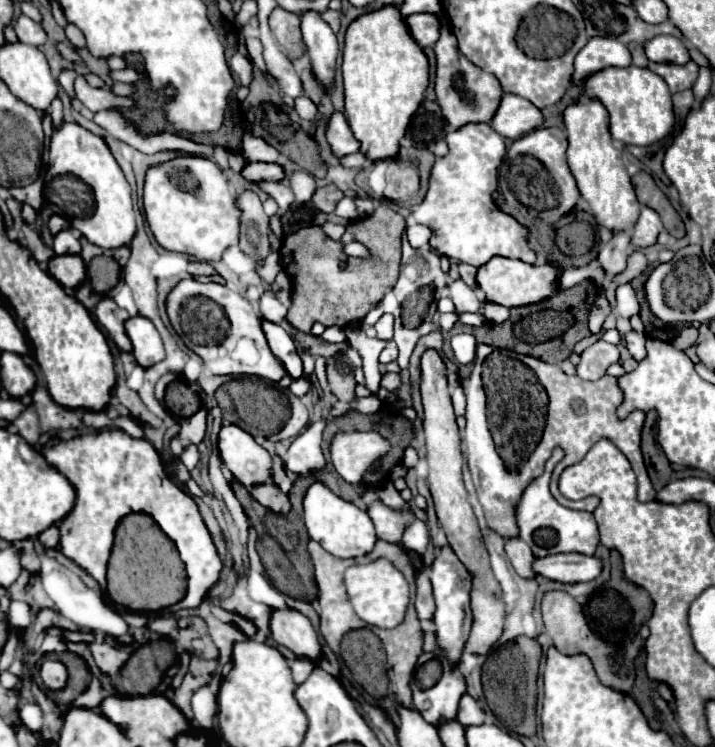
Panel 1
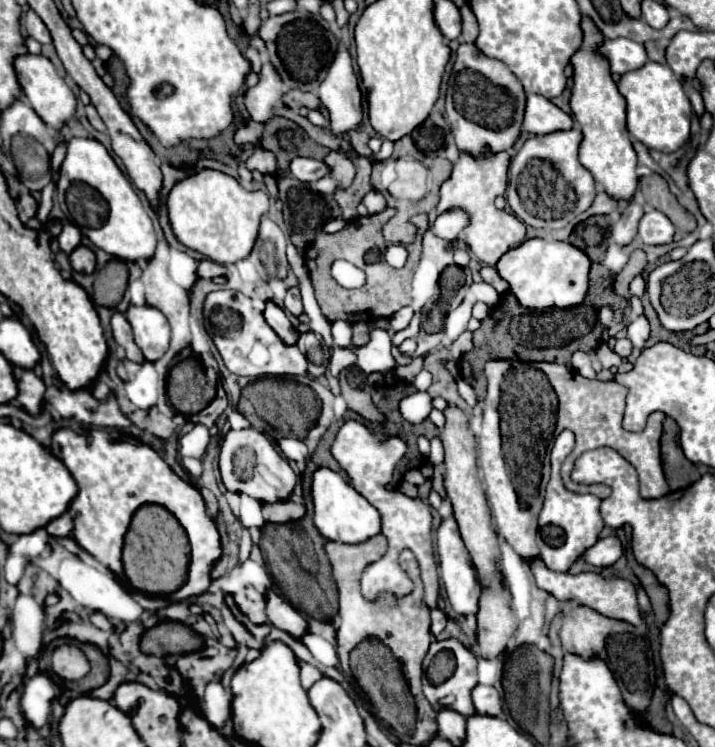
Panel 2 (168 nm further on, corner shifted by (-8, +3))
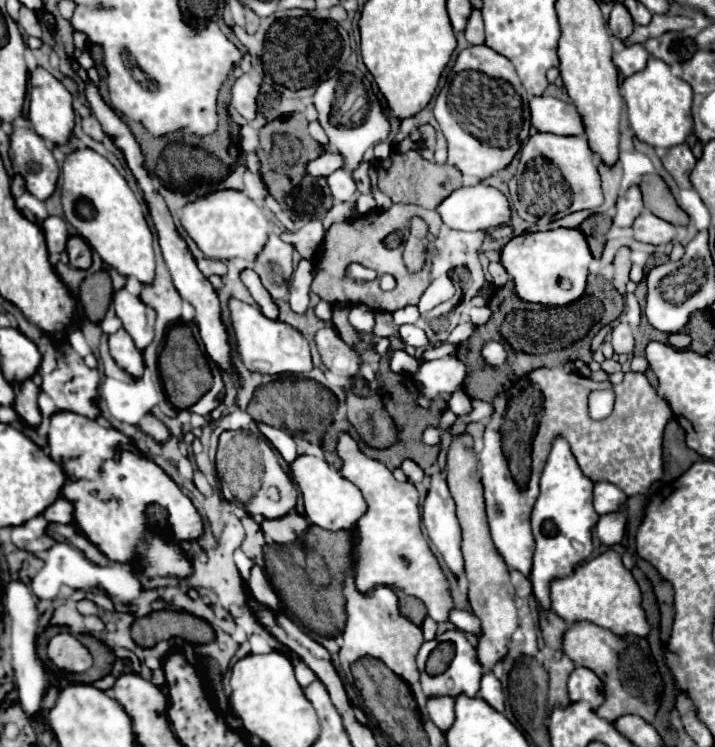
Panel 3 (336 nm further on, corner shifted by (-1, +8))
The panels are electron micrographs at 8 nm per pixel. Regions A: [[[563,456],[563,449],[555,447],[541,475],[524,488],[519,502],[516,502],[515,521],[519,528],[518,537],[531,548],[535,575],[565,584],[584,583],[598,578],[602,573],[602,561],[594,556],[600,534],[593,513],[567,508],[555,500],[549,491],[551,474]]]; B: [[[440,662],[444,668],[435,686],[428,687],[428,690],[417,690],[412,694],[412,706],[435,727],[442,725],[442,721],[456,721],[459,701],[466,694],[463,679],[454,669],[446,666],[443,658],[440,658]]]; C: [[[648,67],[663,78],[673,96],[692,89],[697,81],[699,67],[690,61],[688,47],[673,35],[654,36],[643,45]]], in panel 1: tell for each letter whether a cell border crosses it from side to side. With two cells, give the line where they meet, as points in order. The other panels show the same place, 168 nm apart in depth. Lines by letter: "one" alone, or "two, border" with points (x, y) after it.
A: two, border (593, 556), (576, 552), (561, 552), (534, 557)
B: one
C: two, border (650, 61), (677, 64), (690, 61)

